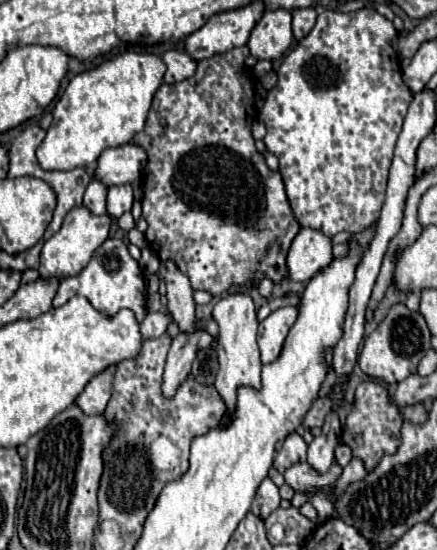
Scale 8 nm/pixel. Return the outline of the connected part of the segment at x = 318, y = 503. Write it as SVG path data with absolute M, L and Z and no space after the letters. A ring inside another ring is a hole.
M318 491L318 493L310 499L310 503L312 503L314 509L318 511L318 523L324 523L324 521L328 521L328 519L334 517L334 507L332 507L332 503L326 499L326 493L324 493L324 491Z

